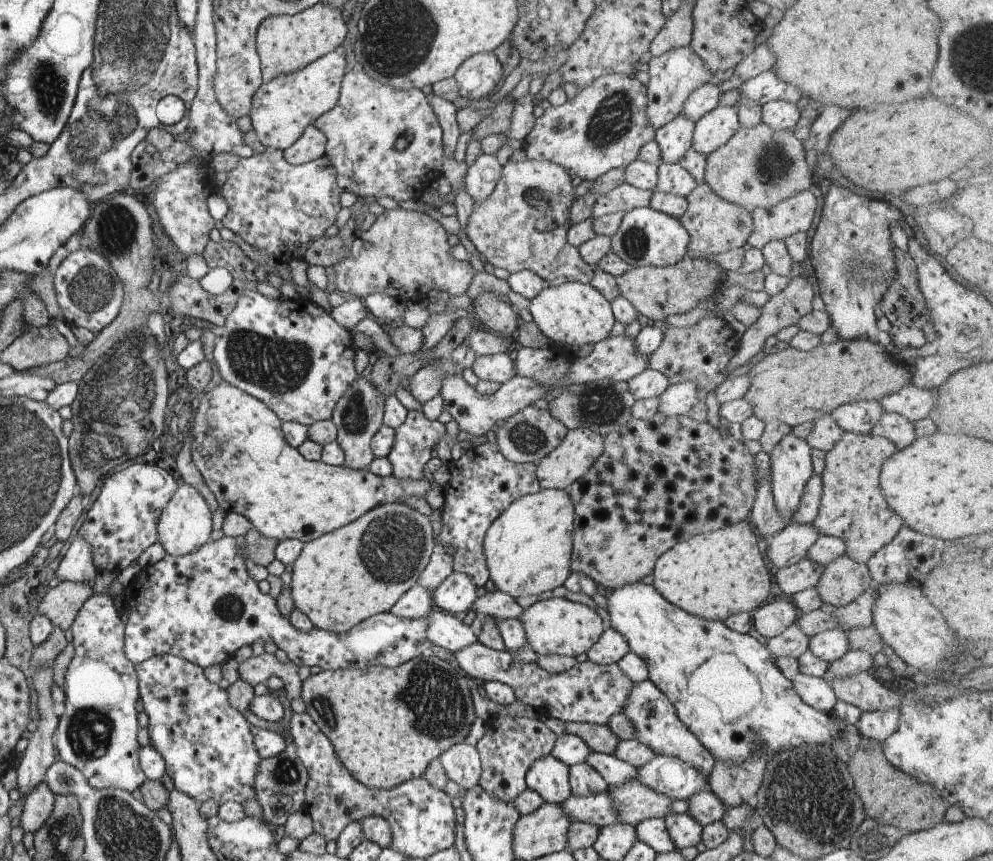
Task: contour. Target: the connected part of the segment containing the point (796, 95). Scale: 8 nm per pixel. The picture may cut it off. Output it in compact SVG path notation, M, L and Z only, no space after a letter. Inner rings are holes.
M764 71L762 74L744 81L739 89L740 100L734 106L736 110L747 105L763 107L770 101L786 101L796 105L802 98L799 88L783 83L774 71Z

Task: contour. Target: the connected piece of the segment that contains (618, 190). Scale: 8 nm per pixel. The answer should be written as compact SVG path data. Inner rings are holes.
M624 182L614 187L607 195L599 196L593 206L593 218L617 213L628 212L636 207L650 207L654 192L636 188Z

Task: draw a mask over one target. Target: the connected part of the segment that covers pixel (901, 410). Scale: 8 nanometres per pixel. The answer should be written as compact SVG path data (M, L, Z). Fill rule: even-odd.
M912 385L904 386L898 392L889 394L879 400L886 413L901 414L913 424L928 417L932 406L936 402L936 389L918 389Z

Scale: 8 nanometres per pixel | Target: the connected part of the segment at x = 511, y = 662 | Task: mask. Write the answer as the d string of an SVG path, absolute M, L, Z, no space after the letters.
M480 641L469 644L455 652L456 660L464 674L474 683L500 681L514 689L515 697L529 704L542 717L558 718L567 722L583 722L591 725L606 725L609 718L622 713L633 683L621 671L617 663L597 665L590 659L576 663L563 673L549 673L536 663L522 663L514 659L508 650L497 651L484 646Z

